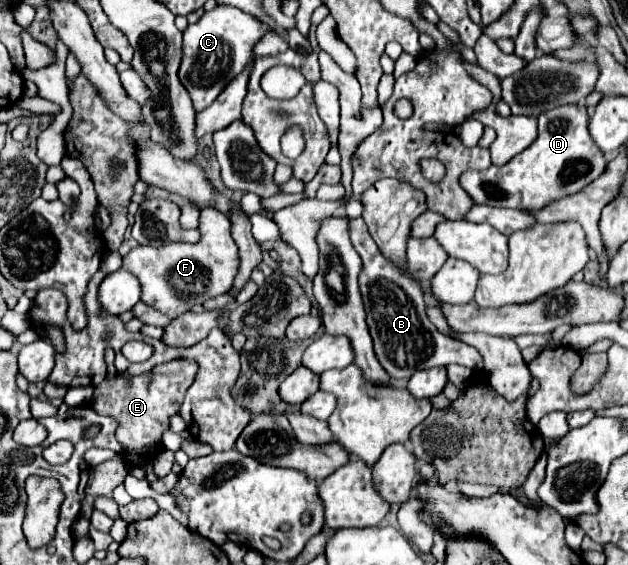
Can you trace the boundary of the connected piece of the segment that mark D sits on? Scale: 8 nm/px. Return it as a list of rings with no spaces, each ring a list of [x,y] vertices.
[[[562,105],[538,117],[536,141],[502,167],[492,165],[484,171],[466,171],[460,177],[462,187],[474,203],[536,211],[554,199],[578,193],[598,179],[606,169],[604,153],[594,145],[588,133],[588,111],[584,105]]]

